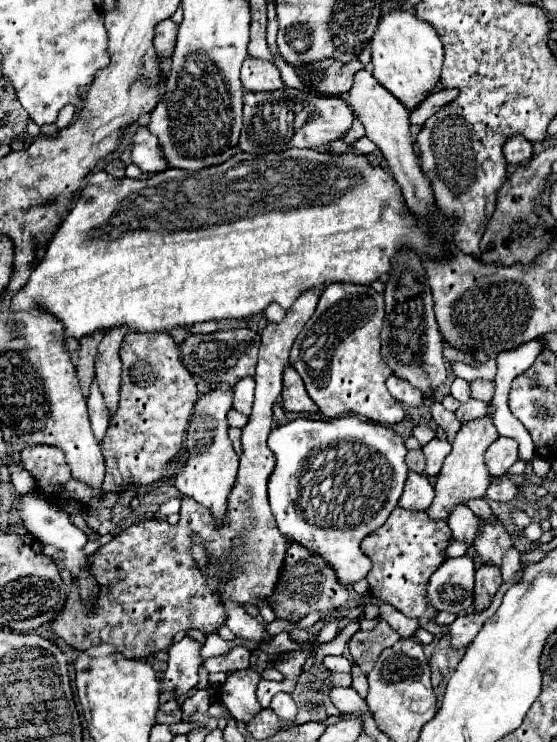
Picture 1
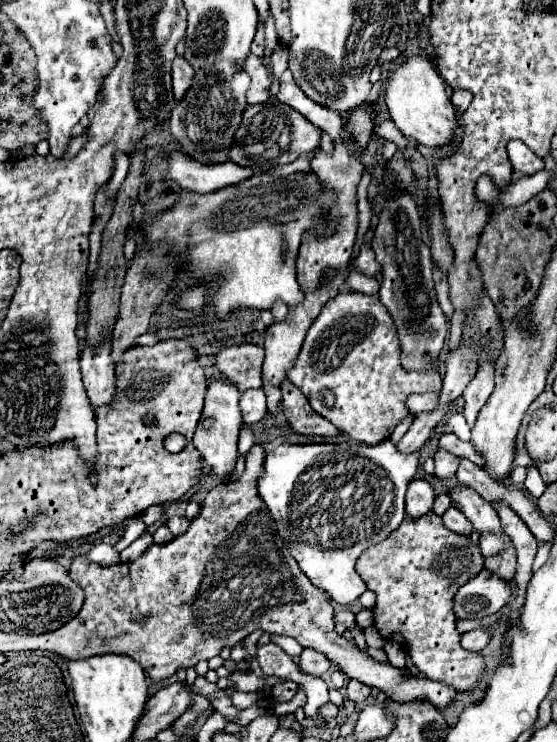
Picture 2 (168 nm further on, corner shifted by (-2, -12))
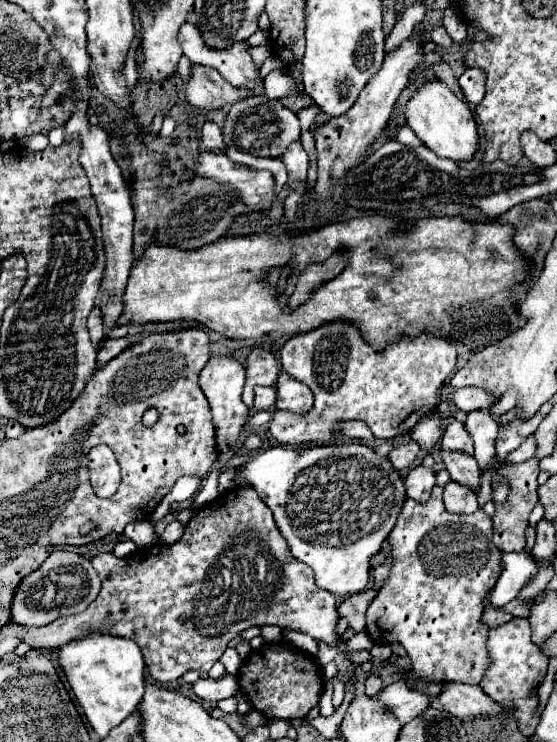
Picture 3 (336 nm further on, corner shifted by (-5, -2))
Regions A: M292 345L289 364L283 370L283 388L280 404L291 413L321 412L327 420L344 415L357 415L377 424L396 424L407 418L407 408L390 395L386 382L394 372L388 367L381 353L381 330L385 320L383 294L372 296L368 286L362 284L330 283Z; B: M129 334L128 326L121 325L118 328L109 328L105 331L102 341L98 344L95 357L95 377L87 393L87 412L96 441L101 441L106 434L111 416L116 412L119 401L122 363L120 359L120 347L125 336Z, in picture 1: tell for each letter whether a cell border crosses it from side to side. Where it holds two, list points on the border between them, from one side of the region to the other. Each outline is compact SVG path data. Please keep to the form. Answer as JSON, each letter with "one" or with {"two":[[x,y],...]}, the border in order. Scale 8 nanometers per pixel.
{"A":{"two":[[289,363],[301,378],[307,394],[319,411]]},"B":{"two":[[95,376],[102,397],[110,417]]}}

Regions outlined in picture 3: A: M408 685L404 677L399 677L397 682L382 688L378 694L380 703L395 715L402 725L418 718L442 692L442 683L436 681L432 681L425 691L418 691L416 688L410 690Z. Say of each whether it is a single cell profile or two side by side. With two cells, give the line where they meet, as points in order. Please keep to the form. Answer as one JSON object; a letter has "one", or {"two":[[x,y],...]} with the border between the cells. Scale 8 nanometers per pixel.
{"A":"one"}

